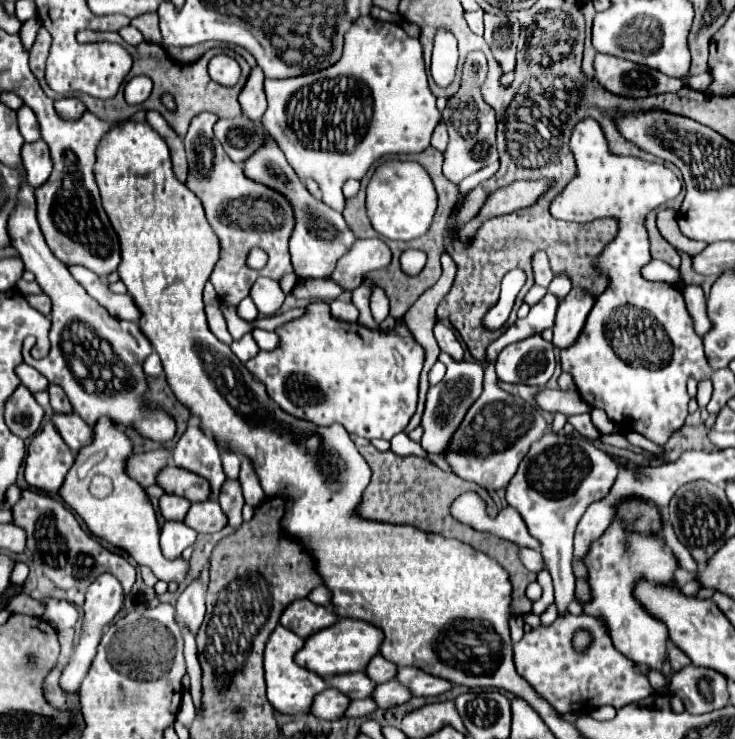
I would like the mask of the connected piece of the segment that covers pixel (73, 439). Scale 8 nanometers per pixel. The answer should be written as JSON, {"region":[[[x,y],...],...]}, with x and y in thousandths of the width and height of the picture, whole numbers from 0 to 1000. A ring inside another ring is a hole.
{"region":[[[73,560],[71,574],[76,576],[79,587],[93,601],[93,606],[101,612],[125,593],[125,579],[103,560]]]}

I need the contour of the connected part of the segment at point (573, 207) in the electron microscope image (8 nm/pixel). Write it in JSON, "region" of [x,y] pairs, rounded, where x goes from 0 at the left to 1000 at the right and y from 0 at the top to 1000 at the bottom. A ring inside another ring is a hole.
{"region":[[[792,160],[781,168],[776,184],[776,206],[784,217],[784,241],[773,246],[773,252],[751,271],[748,290],[759,298],[776,300],[805,300],[814,295],[835,295],[841,300],[841,314],[835,325],[830,325],[819,344],[808,352],[811,365],[827,376],[827,390],[811,406],[805,422],[800,425],[797,441],[784,460],[784,465],[773,474],[765,474],[765,501],[776,503],[786,533],[803,552],[819,552],[835,574],[846,574],[854,582],[871,585],[884,598],[903,604],[917,585],[931,576],[936,563],[936,530],[933,517],[936,509],[944,506],[947,512],[966,509],[966,495],[958,482],[955,457],[944,449],[944,436],[933,419],[933,409],[925,392],[909,387],[906,382],[884,382],[873,373],[873,360],[879,360],[884,346],[884,325],[879,314],[879,292],[882,287],[898,281],[912,268],[925,263],[928,246],[920,235],[898,219],[879,219],[863,211],[838,211],[827,203],[827,192],[816,168],[808,160]],[[879,457],[879,468],[871,463]]]}

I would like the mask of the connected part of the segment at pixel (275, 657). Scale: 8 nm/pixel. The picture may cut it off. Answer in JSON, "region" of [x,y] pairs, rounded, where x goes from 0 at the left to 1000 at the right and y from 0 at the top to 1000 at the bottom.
{"region":[[[376,847],[373,855],[367,858],[365,863],[365,871],[362,871],[362,885],[359,885],[359,917],[362,917],[362,928],[365,928],[365,947],[367,953],[386,963],[386,966],[408,966],[408,963],[422,963],[422,953],[424,953],[424,945],[444,931],[444,923],[416,907],[416,904],[408,904],[403,896],[400,896],[400,885],[411,877],[414,871],[414,863],[403,861],[397,853],[386,850],[386,847]]]}

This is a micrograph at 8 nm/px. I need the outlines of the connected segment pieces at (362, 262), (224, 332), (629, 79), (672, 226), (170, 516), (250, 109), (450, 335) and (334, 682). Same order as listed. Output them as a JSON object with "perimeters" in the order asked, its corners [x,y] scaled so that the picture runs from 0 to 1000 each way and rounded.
{"perimeters":[[[[517,322],[491,323],[463,349],[448,375],[454,376],[468,392],[479,395],[493,384],[498,368],[528,363],[532,352],[533,341]]],[[[280,414],[280,428],[283,428],[283,441],[288,447],[288,452],[305,463],[305,465],[316,465],[316,455],[307,444],[307,433],[302,428],[302,422],[297,419],[297,414]]],[[[811,73],[808,108],[830,127],[849,133],[879,133],[906,124],[922,124],[931,119],[928,108],[912,106],[890,92],[871,89],[827,73]]],[[[906,281],[895,287],[895,311],[898,317],[925,341],[933,341],[936,346],[947,346],[958,333],[963,333],[961,327],[952,327],[952,325],[941,325],[941,322],[933,322],[922,307],[921,295],[917,284]]],[[[220,668],[215,677],[215,690],[223,704],[250,704],[250,696],[256,690],[256,677],[237,671],[237,668]]],[[[346,89],[340,95],[340,103],[337,103],[327,130],[324,130],[329,154],[335,160],[340,160],[343,165],[351,165],[362,149],[362,130],[359,130],[356,111],[359,111],[359,97],[354,89]]],[[[593,436],[593,441],[590,441],[590,455],[593,455],[601,476],[615,479],[618,484],[629,484],[629,468],[626,468],[626,463],[620,460],[618,449],[615,449],[610,441]]],[[[479,909],[479,912],[457,912],[449,917],[449,928],[473,942],[482,945],[501,945],[506,939],[506,928],[512,928],[495,909]]]]}

